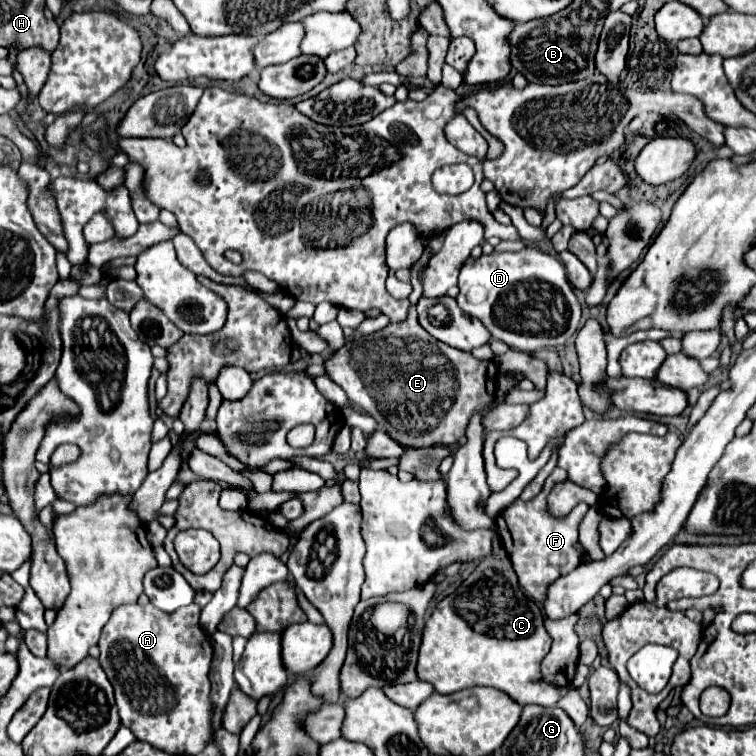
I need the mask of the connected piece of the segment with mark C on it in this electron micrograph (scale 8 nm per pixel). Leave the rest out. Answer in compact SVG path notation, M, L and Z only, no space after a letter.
M492 524L490 532L494 534L492 552L480 560L476 570L464 582L464 592L454 592L446 596L442 602L438 602L438 606L432 610L430 618L426 620L422 644L418 652L418 664L416 664L418 678L424 682L430 682L438 694L452 694L452 692L458 692L462 688L472 688L472 686L492 686L492 688L504 690L510 698L514 698L522 706L526 704L556 706L556 702L568 690L575 687L570 684L566 686L566 690L558 690L558 686L546 686L546 682L542 680L540 662L548 654L552 638L548 636L542 624L544 622L542 610L518 586L518 576L514 574L512 562L502 546L498 526Z

